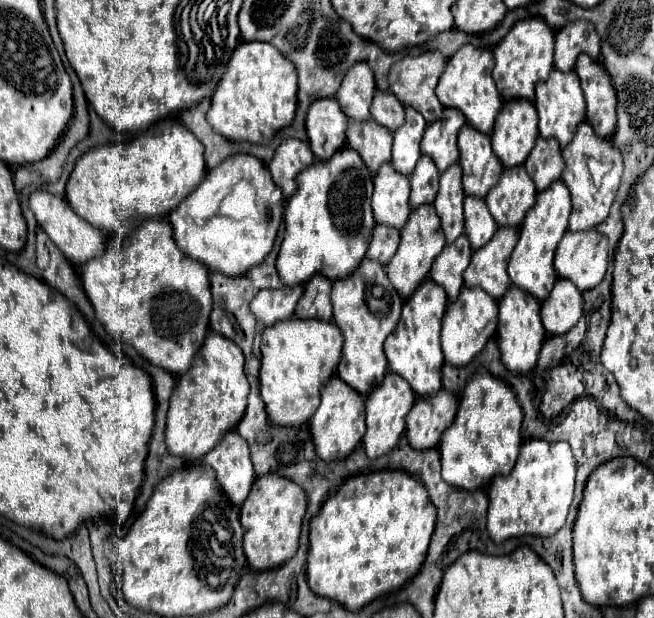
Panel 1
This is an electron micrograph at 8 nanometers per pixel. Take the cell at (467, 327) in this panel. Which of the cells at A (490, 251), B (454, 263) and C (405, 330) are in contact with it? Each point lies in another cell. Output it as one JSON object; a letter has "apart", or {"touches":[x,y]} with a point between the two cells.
{"A":{"touches":[483,290]},"B":{"touches":[457,295]},"C":{"touches":[439,333]}}

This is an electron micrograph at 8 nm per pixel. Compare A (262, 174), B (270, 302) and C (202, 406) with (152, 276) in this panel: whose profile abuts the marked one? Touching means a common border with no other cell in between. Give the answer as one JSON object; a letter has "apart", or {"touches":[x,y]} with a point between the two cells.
{"A":{"touches":[186,253]},"B":"apart","C":{"touches":[195,354]}}

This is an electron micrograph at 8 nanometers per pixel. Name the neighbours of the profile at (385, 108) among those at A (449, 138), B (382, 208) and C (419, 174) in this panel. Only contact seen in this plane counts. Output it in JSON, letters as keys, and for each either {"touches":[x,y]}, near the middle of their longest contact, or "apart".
{"A":"apart","B":"apart","C":"apart"}

